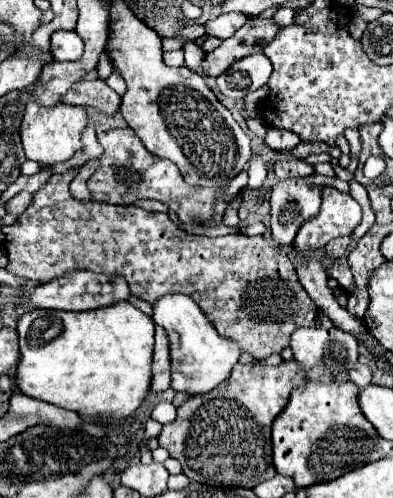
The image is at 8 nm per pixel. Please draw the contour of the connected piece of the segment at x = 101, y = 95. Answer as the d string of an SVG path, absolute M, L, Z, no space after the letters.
M81 79L77 83L73 83L73 87L61 97L63 103L69 105L83 105L83 107L91 107L99 113L115 113L121 105L121 97L107 87L105 81L95 79L95 81L87 81Z

